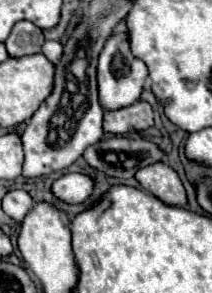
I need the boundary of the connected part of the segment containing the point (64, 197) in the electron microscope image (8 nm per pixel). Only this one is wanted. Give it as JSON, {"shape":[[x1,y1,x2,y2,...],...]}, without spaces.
{"shape":[[65,173,53,181,51,193,69,205,77,205,77,203,85,203,93,195,93,187,95,183,89,175]]}

